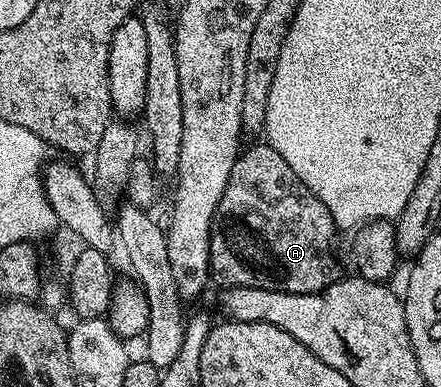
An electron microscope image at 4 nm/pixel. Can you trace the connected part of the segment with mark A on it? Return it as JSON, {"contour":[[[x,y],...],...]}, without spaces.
{"contour":[[[268,142],[257,143],[261,144],[255,145],[254,148],[246,147],[238,155],[235,166],[231,166],[231,178],[227,178],[227,190],[223,190],[223,198],[213,215],[213,233],[209,239],[209,266],[212,275],[214,277],[222,276],[226,280],[224,282],[226,285],[239,288],[262,288],[263,290],[290,292],[291,294],[322,292],[324,288],[330,288],[339,279],[337,260],[333,257],[335,225],[331,214],[327,210],[327,206],[323,206],[323,202],[319,202],[319,198],[315,194],[311,194],[311,190],[307,190],[307,186],[303,186],[303,182],[299,182],[295,170],[291,170],[291,166],[287,166],[287,162],[283,162],[279,150],[272,148]]]}

